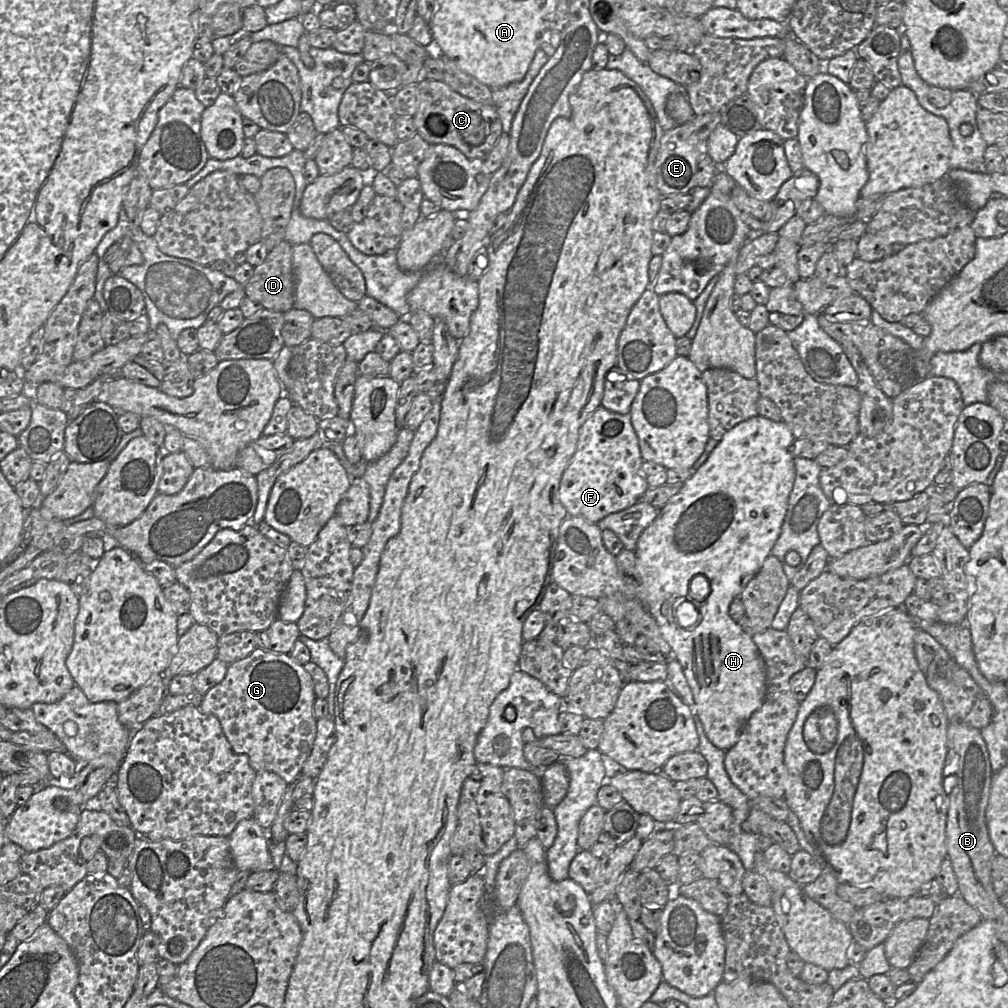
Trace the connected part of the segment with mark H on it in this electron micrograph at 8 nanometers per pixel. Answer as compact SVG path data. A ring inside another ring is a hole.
M755 416L745 420L727 431L721 441L710 453L704 464L693 470L692 475L683 483L680 491L671 497L666 505L659 511L657 518L641 533L637 541L636 550L636 570L641 579L641 603L652 615L664 640L669 644L672 657L681 664L686 680L691 688L695 711L700 718L704 731L713 745L728 751L739 740L739 737L752 714L758 710L764 702L766 695L766 665L758 647L753 642L749 631L744 631L736 621L729 615L731 602L740 597L741 592L749 581L760 571L765 559L771 554L771 550L776 543L788 509L788 500L792 491L796 471L794 457L792 455L792 445L795 441L793 433L784 421L775 422L762 416ZM696 575L704 575L710 582L711 592L705 601L693 600L689 595L689 584ZM682 601L691 602L698 609L701 620L694 629L680 627L674 617L676 606Z

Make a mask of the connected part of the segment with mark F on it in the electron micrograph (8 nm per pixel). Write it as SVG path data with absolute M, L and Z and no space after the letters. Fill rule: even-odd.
M600 405L580 429L576 451L560 480L559 501L568 516L597 524L643 498L649 488L641 472L643 461L630 415L612 412Z

